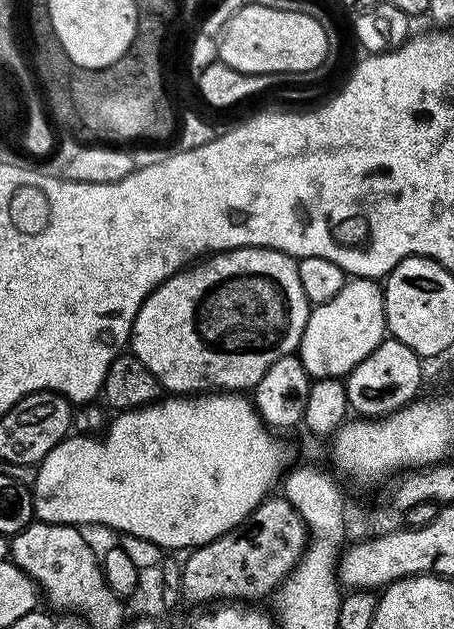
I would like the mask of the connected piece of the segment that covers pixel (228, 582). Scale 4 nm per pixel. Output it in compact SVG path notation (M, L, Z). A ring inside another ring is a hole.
M268 496L263 499L252 514L229 532L217 536L217 540L196 546L182 559L182 597L191 602L207 604L259 604L263 597L274 595L299 562L307 546L307 528L293 504L282 496Z

